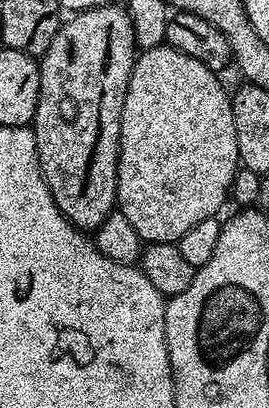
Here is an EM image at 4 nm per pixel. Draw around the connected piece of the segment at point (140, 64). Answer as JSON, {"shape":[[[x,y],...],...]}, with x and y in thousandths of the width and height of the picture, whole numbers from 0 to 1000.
{"shape":[[[595,113],[520,125],[502,140],[502,159],[480,191],[480,211],[457,252],[450,279],[450,338],[442,341],[442,404],[435,407],[435,475],[428,495],[435,517],[476,537],[480,554],[494,554],[520,591],[546,598],[647,598],[665,591],[688,564],[706,564],[732,544],[762,544],[781,529],[810,532],[829,498],[848,495],[862,478],[862,461],[877,424],[892,417],[888,350],[881,348],[881,309],[866,289],[866,245],[829,218],[818,189],[792,172],[777,172],[732,142],[703,142],[703,132],[673,132],[673,123],[632,113]]]}

